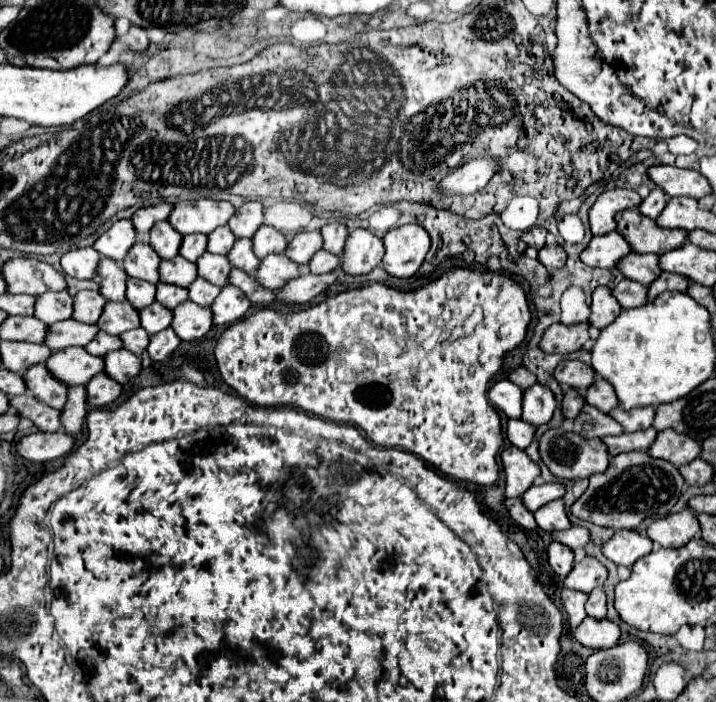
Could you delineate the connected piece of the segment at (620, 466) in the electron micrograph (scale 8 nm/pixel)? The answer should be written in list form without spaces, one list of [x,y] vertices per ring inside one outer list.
[[[646,451],[616,455],[604,473],[590,477],[590,485],[572,505],[572,515],[600,527],[636,529],[644,519],[662,519],[680,499],[684,479],[680,471],[662,459],[650,457]]]

